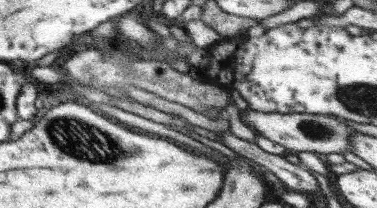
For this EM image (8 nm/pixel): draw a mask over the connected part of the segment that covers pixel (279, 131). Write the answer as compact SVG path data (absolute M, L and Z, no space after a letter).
M247 107L245 111L240 112L240 120L258 131L261 136L283 145L286 149L296 152L311 152L321 157L330 153L341 154L343 151L350 150L350 137L357 133L343 120L337 120L336 116L331 115L260 112Z

